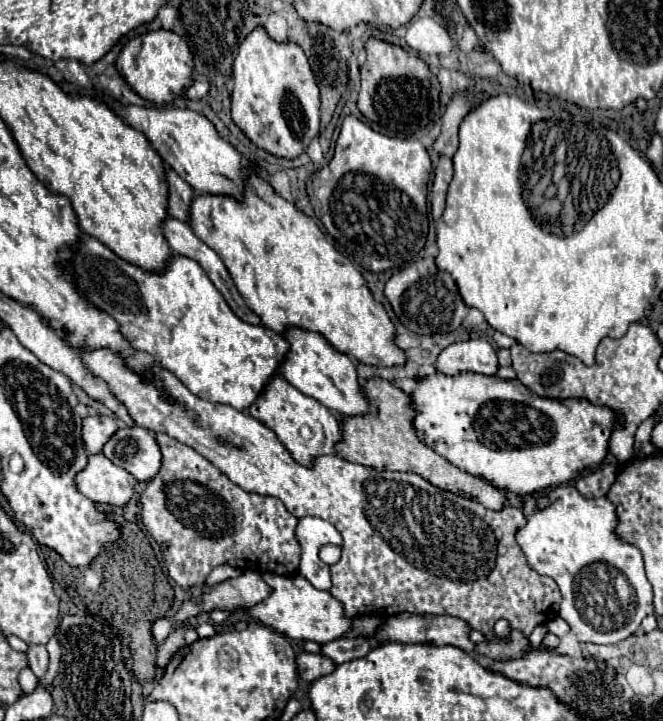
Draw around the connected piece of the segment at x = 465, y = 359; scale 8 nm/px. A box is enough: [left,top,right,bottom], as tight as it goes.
[436,339,498,375]

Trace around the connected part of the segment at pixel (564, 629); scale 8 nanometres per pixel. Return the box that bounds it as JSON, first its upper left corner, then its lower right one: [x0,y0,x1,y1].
[548,617,570,637]

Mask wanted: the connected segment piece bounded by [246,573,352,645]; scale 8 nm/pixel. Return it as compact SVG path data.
M268 573L268 585L272 587L272 593L246 613L250 613L256 621L276 629L278 633L290 639L308 639L324 645L328 641L344 637L352 629L352 619L346 617L344 605L336 601L336 597L332 597L328 591L312 587L304 577L278 577L274 573Z

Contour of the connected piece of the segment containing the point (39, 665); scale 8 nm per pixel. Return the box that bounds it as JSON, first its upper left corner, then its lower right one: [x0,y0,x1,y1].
[28,645,48,677]

